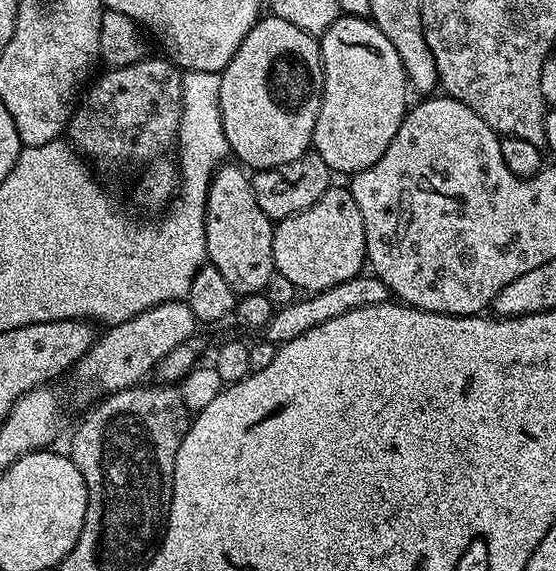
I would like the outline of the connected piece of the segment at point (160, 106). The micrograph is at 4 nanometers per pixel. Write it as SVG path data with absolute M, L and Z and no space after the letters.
M145 57L134 65L105 72L79 100L68 120L67 138L89 164L97 163L104 171L125 167L136 175L132 195L137 205L144 211L163 212L178 191L178 163L174 152L182 117L181 72L164 57Z

